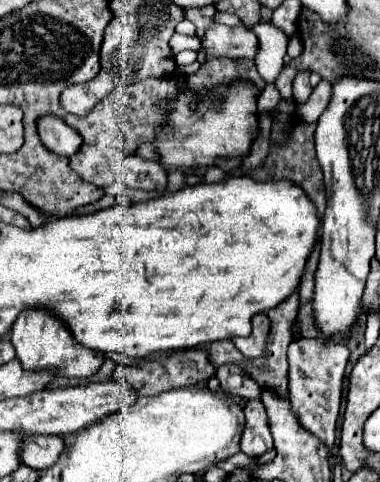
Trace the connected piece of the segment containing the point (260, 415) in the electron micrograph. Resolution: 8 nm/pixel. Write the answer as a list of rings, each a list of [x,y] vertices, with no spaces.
[[[248,400],[244,406],[244,418],[246,424],[242,428],[242,438],[240,438],[240,450],[250,456],[260,456],[268,450],[274,448],[272,434],[268,430],[268,418],[266,410],[260,400]]]

